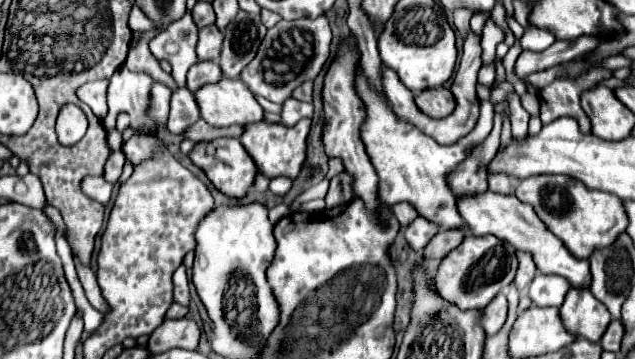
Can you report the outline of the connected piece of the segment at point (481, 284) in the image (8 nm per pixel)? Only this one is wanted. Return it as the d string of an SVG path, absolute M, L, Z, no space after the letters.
M467 235L463 243L457 249L453 249L435 269L433 285L439 297L459 307L461 311L483 309L501 289L505 289L513 281L515 267L517 259L513 245L497 239L495 235L483 235L483 237Z

